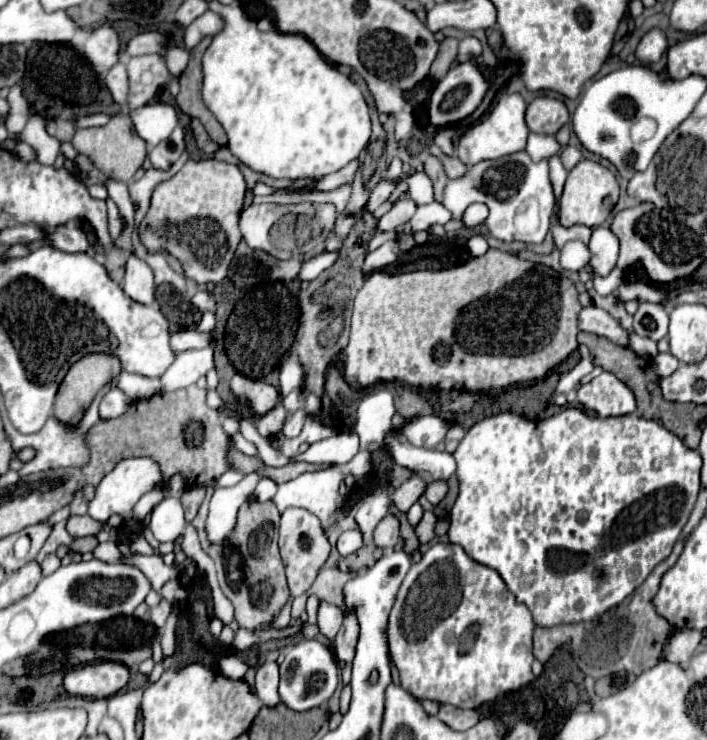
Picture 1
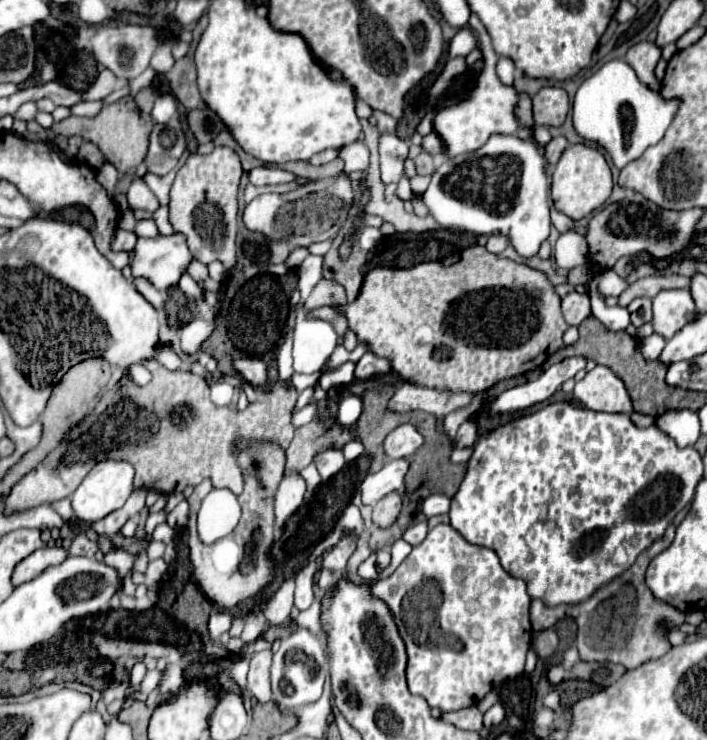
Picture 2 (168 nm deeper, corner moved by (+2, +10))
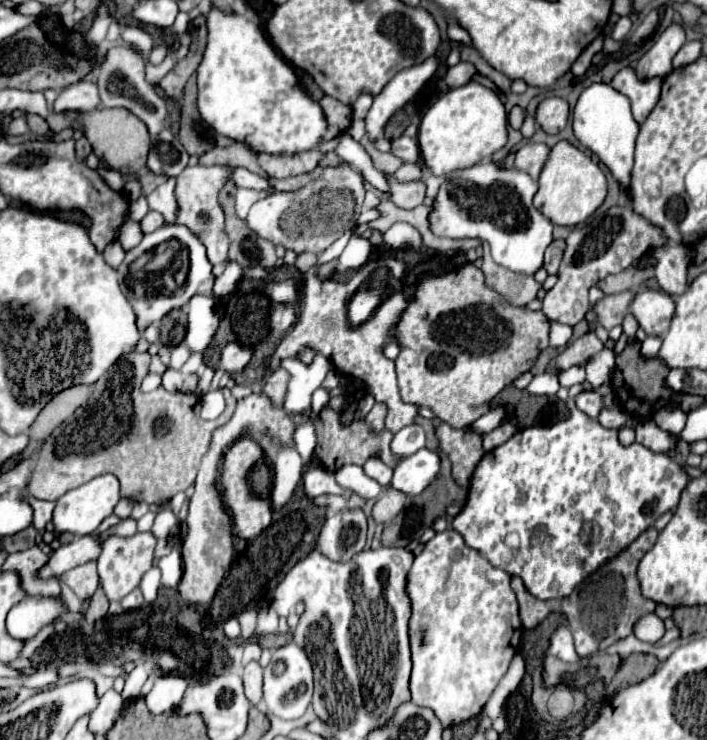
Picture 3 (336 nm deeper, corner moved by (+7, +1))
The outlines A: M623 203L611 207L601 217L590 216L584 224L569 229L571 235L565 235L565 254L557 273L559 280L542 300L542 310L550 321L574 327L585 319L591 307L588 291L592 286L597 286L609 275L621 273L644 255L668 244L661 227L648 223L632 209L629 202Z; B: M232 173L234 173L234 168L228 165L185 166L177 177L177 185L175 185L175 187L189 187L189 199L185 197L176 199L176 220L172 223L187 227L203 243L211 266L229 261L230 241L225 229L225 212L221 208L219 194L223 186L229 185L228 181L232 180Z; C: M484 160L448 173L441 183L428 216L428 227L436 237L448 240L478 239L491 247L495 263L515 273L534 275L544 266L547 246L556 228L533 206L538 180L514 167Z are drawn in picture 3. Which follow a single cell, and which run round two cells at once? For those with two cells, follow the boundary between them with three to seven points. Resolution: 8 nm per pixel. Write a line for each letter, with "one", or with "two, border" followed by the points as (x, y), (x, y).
A: one
B: one
C: one

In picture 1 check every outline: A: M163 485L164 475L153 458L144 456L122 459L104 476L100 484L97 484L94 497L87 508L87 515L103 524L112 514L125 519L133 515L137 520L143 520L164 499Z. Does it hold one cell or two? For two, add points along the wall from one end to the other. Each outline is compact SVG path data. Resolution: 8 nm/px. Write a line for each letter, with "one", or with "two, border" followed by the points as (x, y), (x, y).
A: two, border (161, 488), (151, 489), (144, 493), (133, 506), (133, 514)

